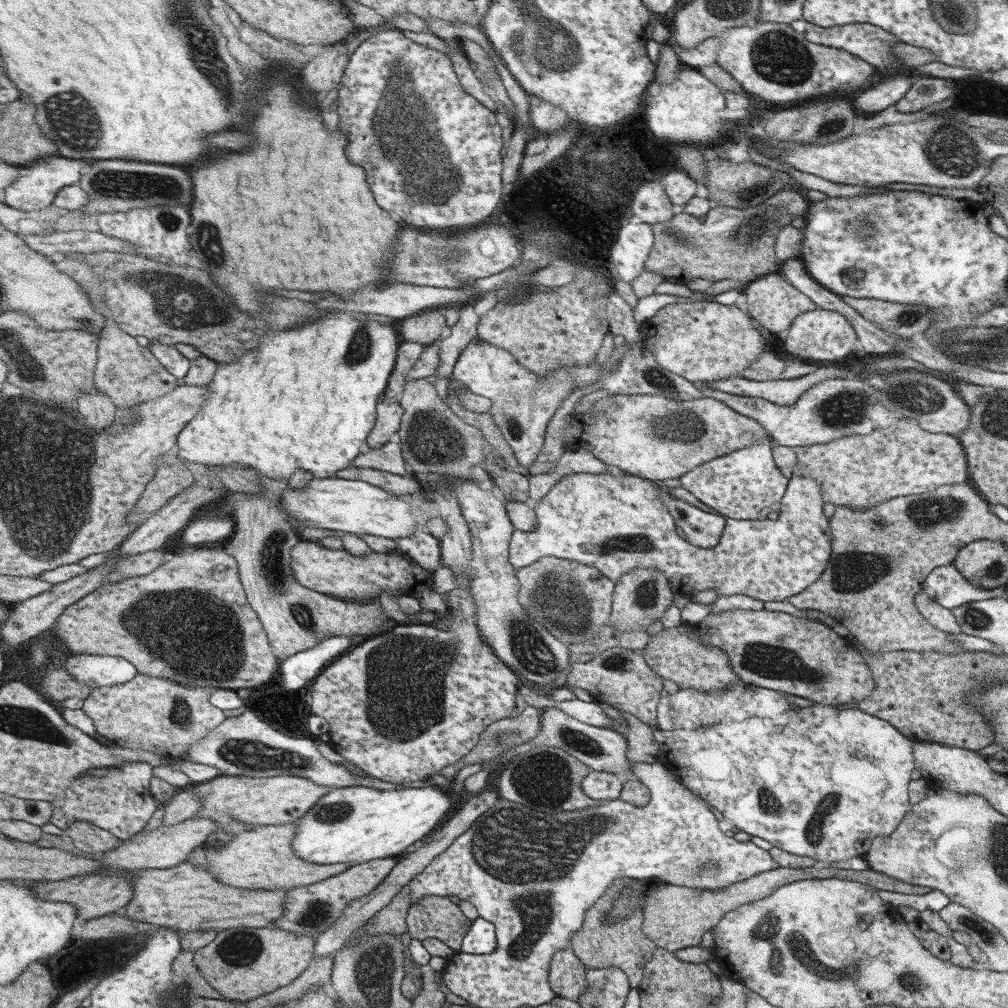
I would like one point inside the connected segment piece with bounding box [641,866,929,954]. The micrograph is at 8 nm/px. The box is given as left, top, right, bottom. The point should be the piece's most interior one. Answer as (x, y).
(673, 917)

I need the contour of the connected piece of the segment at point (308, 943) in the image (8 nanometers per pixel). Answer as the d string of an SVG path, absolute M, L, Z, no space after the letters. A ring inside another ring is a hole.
M229 928L217 932L217 938L205 948L195 952L195 966L207 976L213 986L227 1000L253 1002L263 994L275 992L293 984L315 960L317 938L297 934L283 928Z

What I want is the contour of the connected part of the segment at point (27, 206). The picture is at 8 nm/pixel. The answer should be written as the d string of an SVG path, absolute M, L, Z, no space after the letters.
M47 156L47 158L41 158L37 162L31 162L31 164L25 164L21 166L23 174L19 180L15 180L15 184L11 184L9 188L5 188L5 204L9 208L15 208L15 210L21 210L21 212L39 212L39 210L45 210L49 204L55 202L55 198L59 196L59 192L63 188L69 188L73 186L75 182L81 182L83 174L85 174L85 166L89 166L85 160L73 160L73 158L67 158L67 156Z

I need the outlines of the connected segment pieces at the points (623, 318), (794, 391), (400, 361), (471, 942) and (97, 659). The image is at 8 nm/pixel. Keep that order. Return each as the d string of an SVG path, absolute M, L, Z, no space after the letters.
M609 294L605 310L611 314L611 334L613 336L621 334L629 346L641 340L641 334L637 332L639 324L635 324L633 320L633 310L631 306L627 306L627 302L621 296Z
M819 368L811 374L805 374L801 378L793 380L767 380L767 382L755 382L755 380L745 380L745 378L735 378L729 376L725 380L711 380L707 386L715 388L725 394L735 394L735 396L749 396L749 398L763 398L779 406L791 406L797 402L797 398L811 388L813 384L827 380L827 378L837 378L837 374L849 374L853 376L853 368Z
M403 342L403 346L399 348L399 358L397 358L397 364L395 364L395 372L393 372L393 376L389 380L389 386L387 386L387 394L385 394L387 400L397 400L401 396L401 392L405 390L405 374L413 368L413 364L421 356L421 352L425 352L423 344Z
M475 918L467 930L467 936L461 942L459 954L493 954L497 948L495 926L483 918Z
M73 654L69 656L65 668L87 686L101 688L101 686L117 686L133 682L139 676L139 668L121 656L113 654Z

